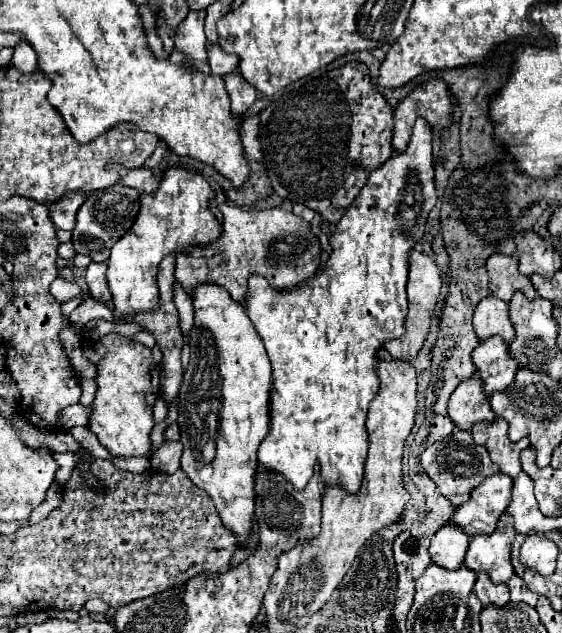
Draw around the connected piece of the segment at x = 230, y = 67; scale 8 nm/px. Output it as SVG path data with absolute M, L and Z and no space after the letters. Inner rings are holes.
M208 43L208 65L212 75L228 75L238 69L238 57L224 53L218 43Z

